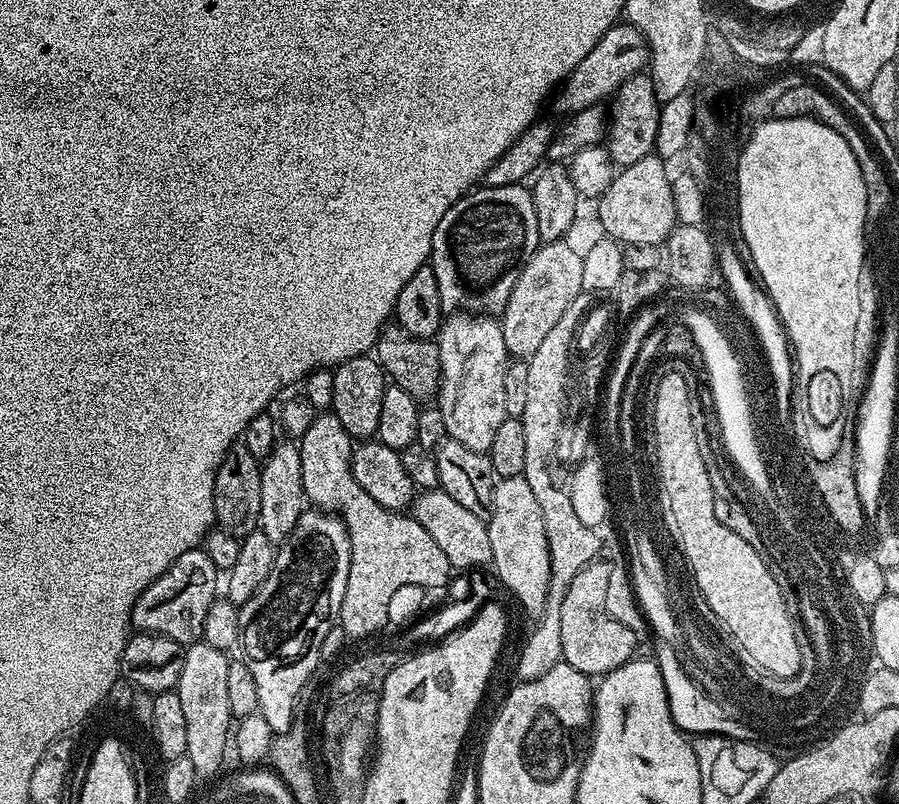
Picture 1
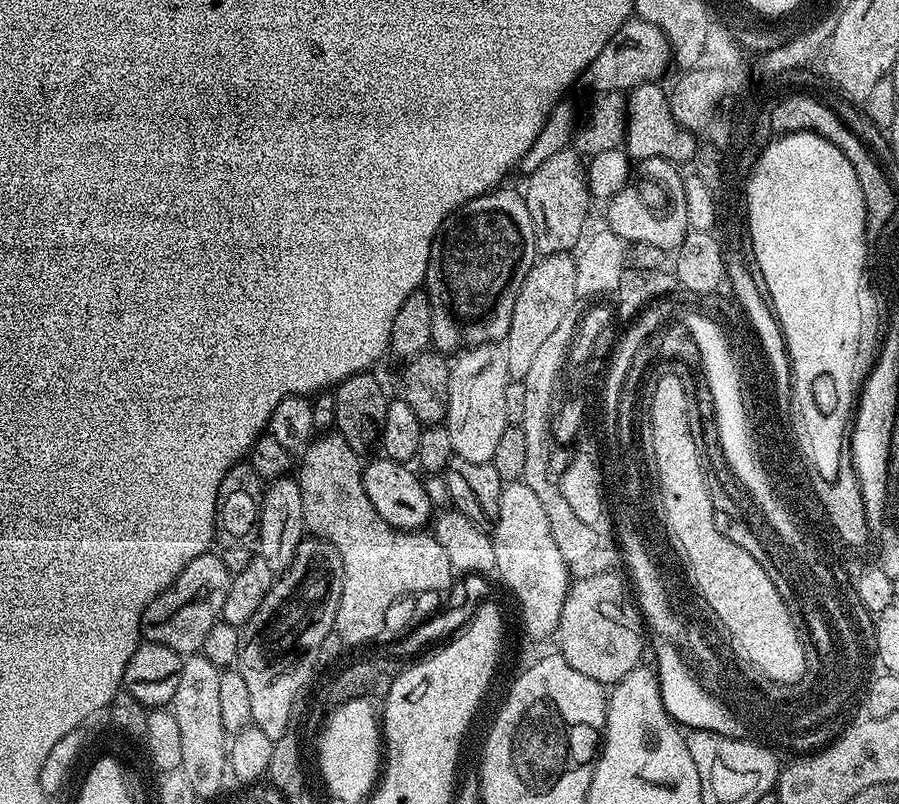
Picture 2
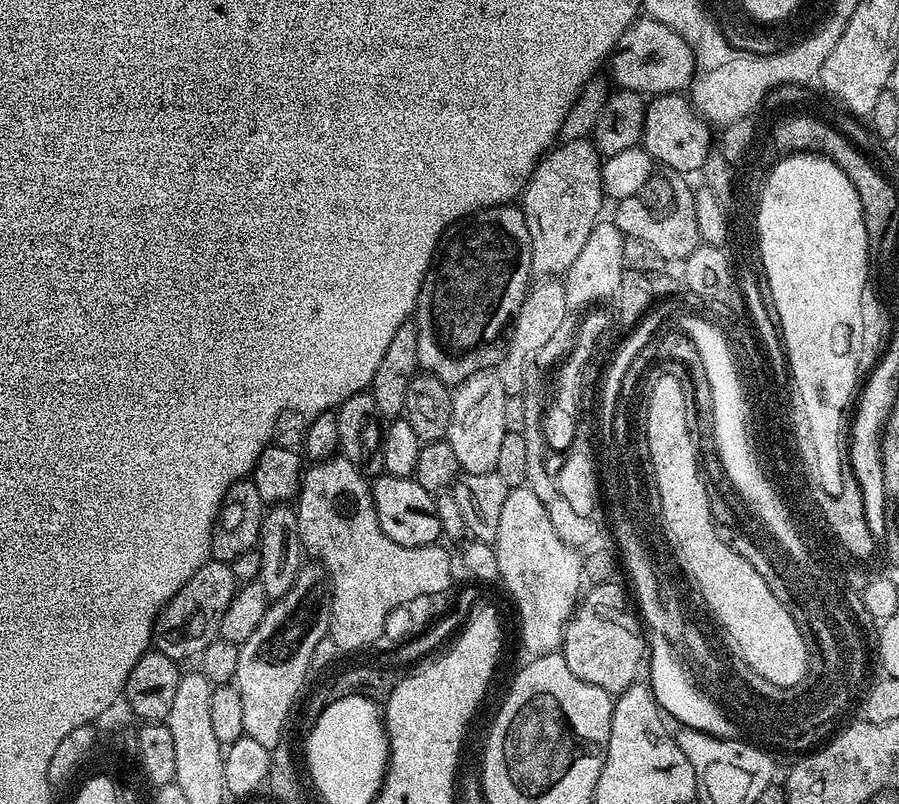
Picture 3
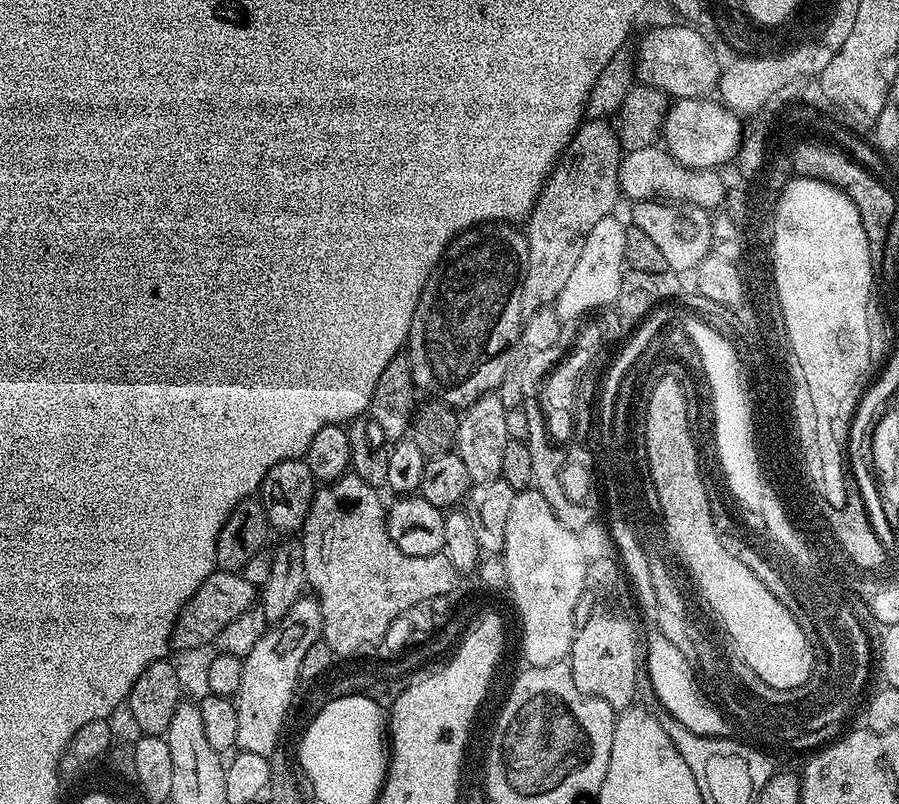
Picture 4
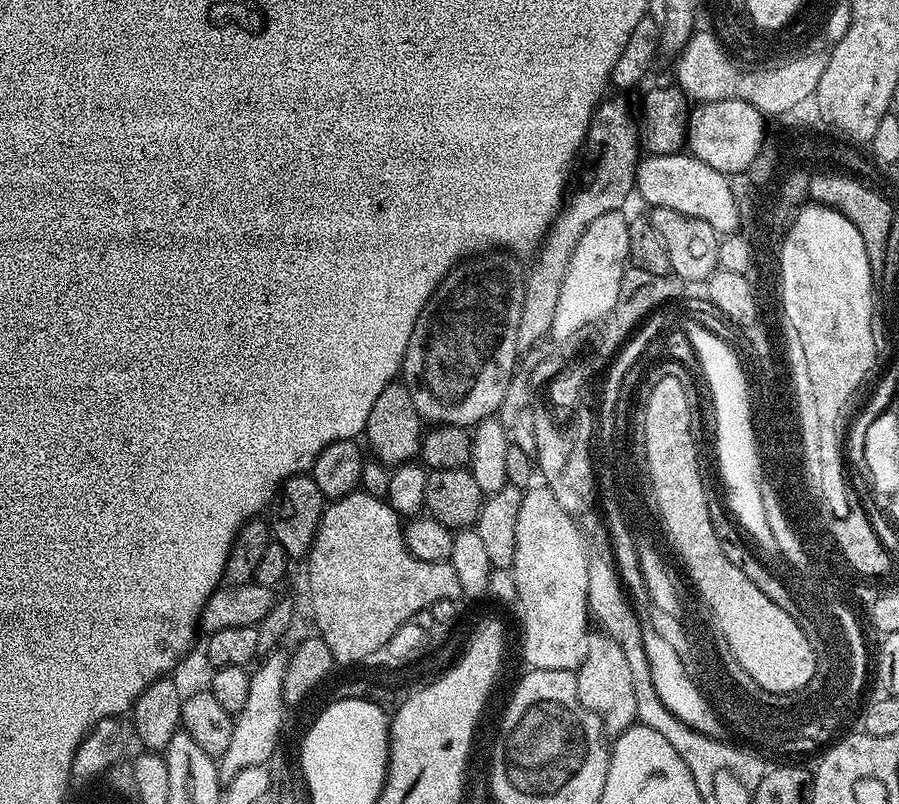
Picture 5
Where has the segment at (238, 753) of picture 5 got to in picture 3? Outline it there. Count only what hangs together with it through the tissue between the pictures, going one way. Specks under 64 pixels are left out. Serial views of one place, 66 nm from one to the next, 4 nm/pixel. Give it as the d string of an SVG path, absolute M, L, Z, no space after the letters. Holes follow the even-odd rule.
M312 562L307 566L301 568L298 578L294 578L294 586L290 586L290 590L286 590L284 596L277 596L269 603L266 614L262 614L262 622L258 622L258 630L254 630L254 634L250 634L250 638L246 638L246 642L239 645L240 653L238 654L238 670L236 671L236 678L234 686L238 690L238 694L242 698L242 726L244 727L244 735L249 736L254 742L260 742L262 746L266 746L270 750L277 747L280 731L280 723L284 724L285 713L291 712L297 704L298 697L301 695L300 687L305 686L308 677L308 668L315 658L315 650L318 642L328 635L328 627L330 626L330 610L332 609L332 594L330 591L330 581L327 572L319 563Z

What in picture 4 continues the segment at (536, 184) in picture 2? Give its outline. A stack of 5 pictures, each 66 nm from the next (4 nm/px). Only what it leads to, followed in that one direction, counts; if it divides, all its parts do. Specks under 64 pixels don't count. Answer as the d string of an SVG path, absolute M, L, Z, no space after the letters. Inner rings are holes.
M585 119L576 133L572 135L568 145L560 154L552 172L544 182L544 189L532 207L532 212L526 217L526 235L528 237L528 265L526 278L522 282L522 306L525 313L536 313L555 305L562 294L562 286L574 274L574 266L578 266L578 258L582 258L582 246L586 246L586 238L590 238L590 230L598 226L598 222L609 219L616 208L616 203L622 200L619 184L619 166L622 149L615 127L607 119Z

